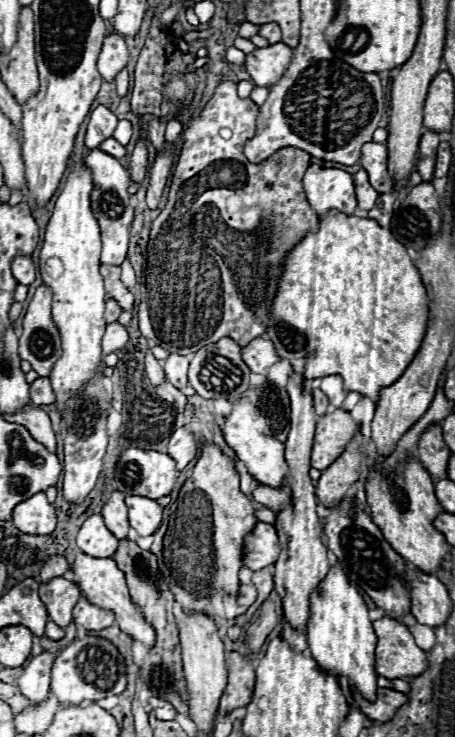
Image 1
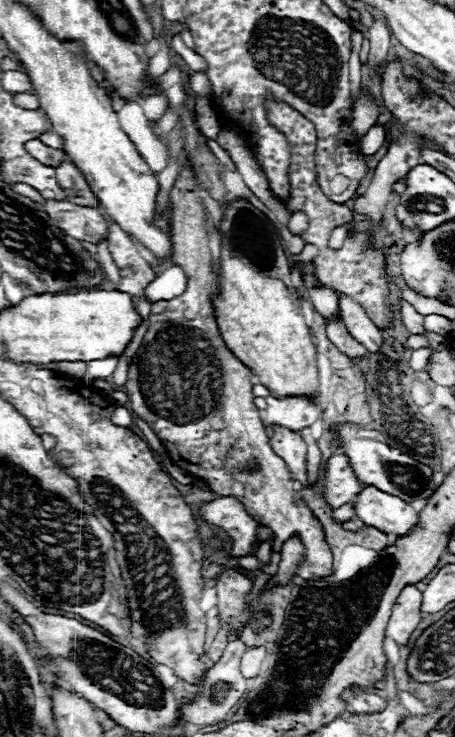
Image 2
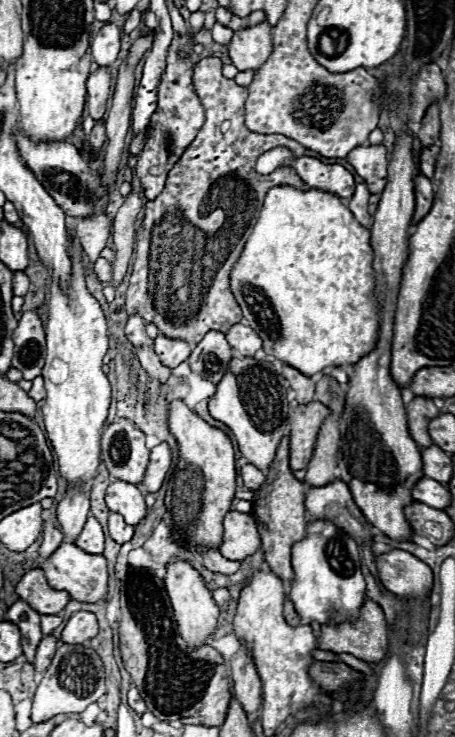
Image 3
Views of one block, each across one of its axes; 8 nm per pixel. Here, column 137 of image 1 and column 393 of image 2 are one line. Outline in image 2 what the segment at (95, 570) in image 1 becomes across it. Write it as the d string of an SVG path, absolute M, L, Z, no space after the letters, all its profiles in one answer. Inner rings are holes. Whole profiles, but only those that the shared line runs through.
M416 584L404 586L400 592L400 598L396 600L392 608L392 616L386 626L386 634L396 642L396 644L406 644L412 630L418 626L422 614L420 614L420 604L422 604L422 592Z

